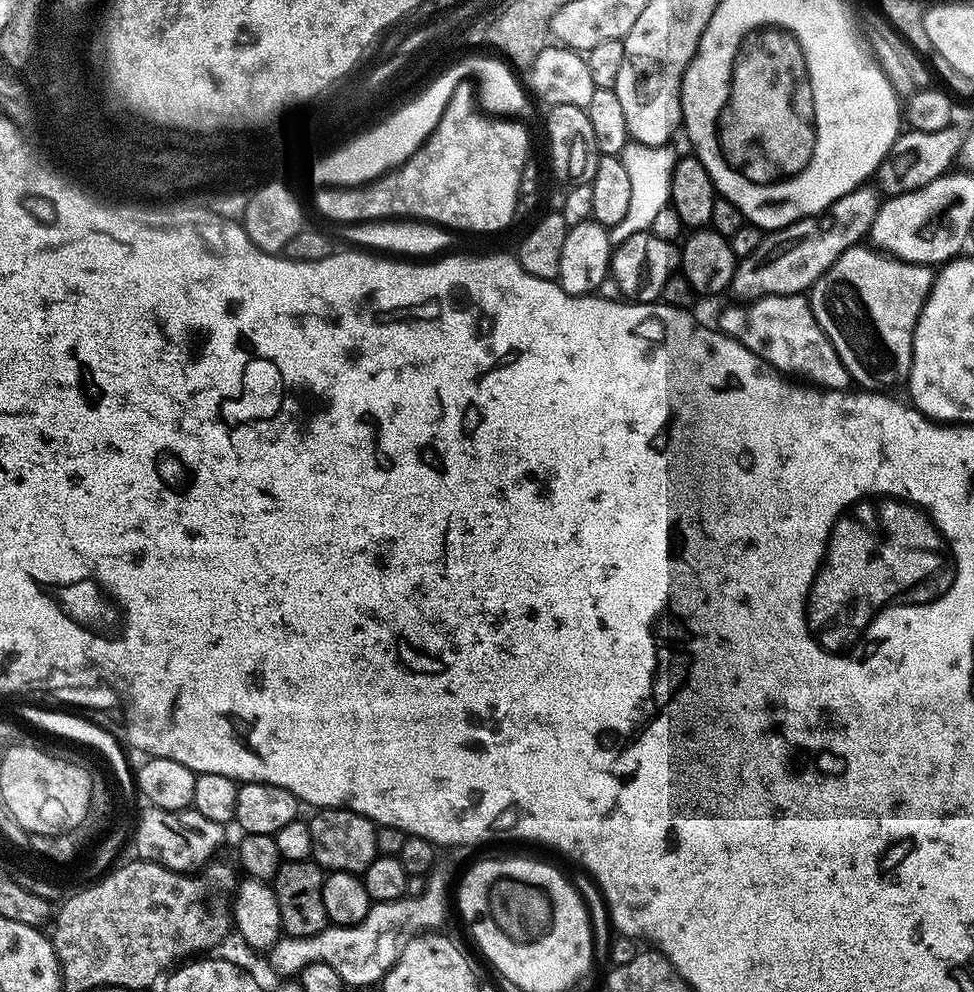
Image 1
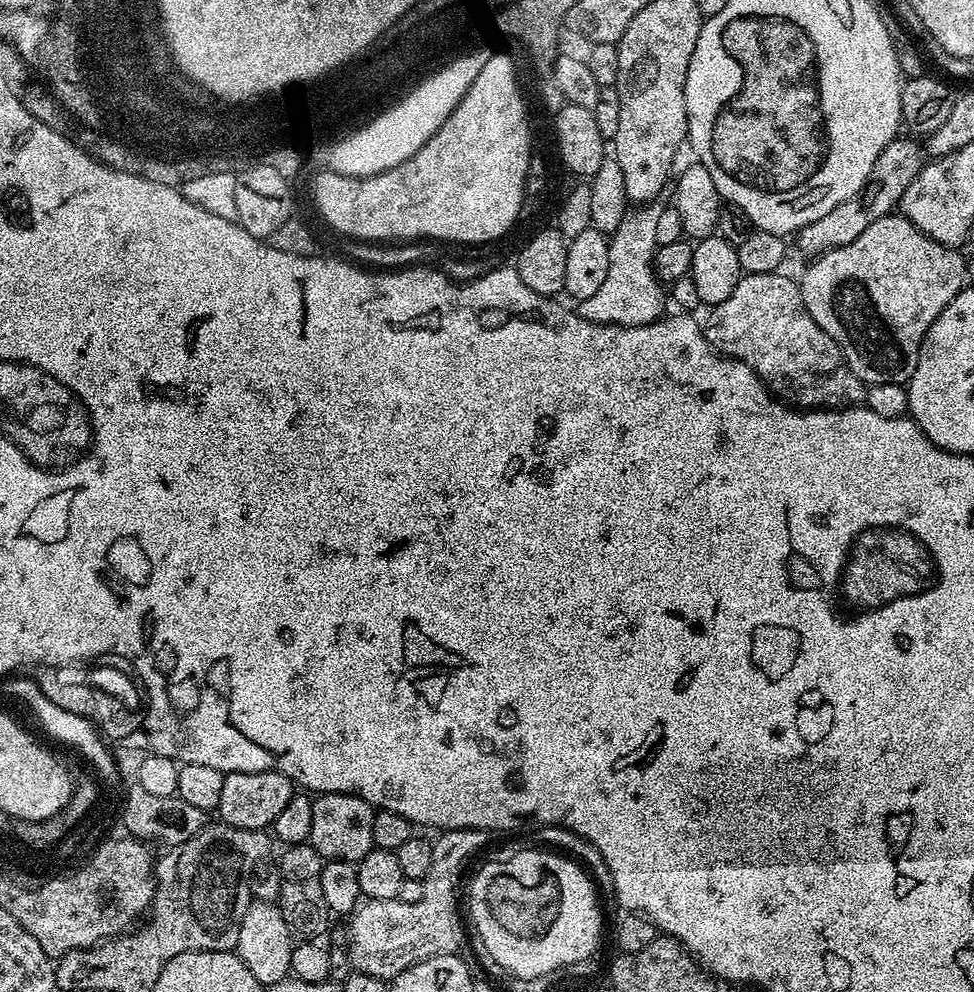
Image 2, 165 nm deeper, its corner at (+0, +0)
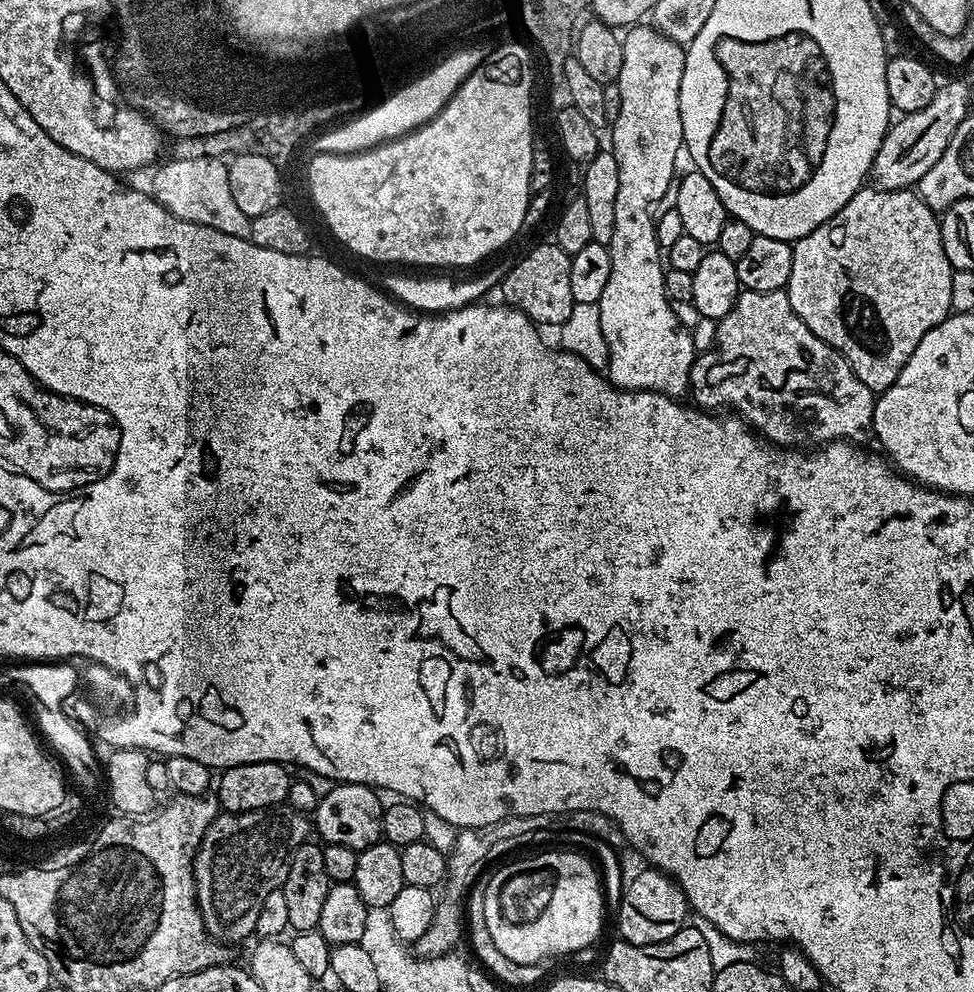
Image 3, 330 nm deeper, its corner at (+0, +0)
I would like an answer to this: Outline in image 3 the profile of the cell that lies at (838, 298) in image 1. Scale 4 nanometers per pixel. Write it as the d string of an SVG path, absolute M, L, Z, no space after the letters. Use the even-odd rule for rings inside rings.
M861 186L842 210L792 244L786 291L794 314L798 314L822 342L841 352L856 377L873 393L879 394L902 374L902 366L910 362L910 354L918 350L918 342L952 312L950 282L953 271L946 250L942 248L937 213L926 206L920 195L906 188L882 190Z

